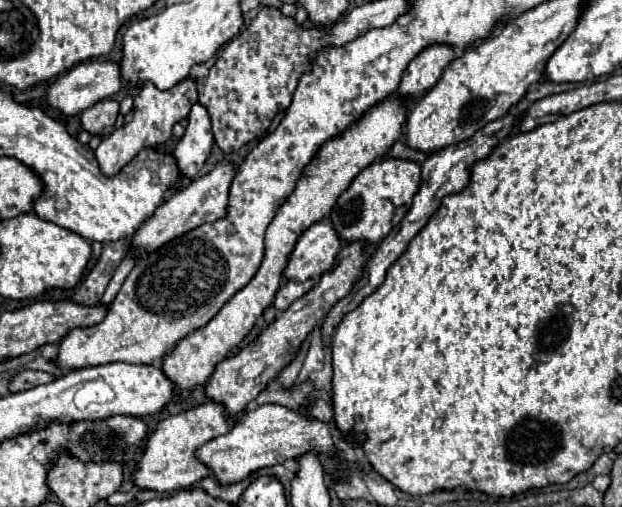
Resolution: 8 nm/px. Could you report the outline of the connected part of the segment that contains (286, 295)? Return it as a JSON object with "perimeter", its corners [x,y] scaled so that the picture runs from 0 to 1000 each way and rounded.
{"perimeter":[[[494,550],[494,554],[487,554],[487,558],[461,554],[461,558],[445,574],[445,586],[442,586],[439,602],[442,602],[449,613],[461,609],[474,590],[487,586],[487,582],[490,582],[503,562],[506,562],[506,550]]]}

